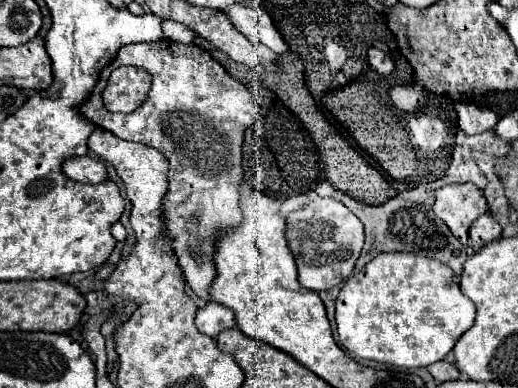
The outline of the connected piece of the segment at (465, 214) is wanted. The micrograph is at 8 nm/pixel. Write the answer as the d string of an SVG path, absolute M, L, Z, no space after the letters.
M473 182L447 184L435 192L433 212L449 226L459 242L467 244L471 222L489 212L489 202Z

